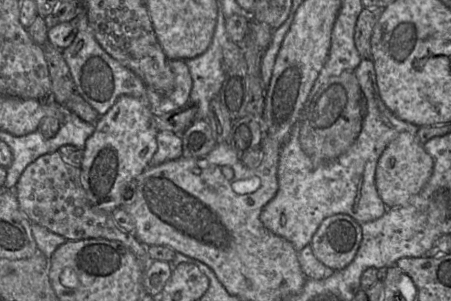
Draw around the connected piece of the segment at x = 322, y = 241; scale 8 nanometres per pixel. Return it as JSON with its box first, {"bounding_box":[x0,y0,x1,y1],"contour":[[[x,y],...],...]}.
{"bounding_box":[310,214,361,271],"contour":[[[334,214],[321,222],[310,245],[321,263],[338,271],[353,260],[361,239],[361,225],[354,218],[348,214]]]}

